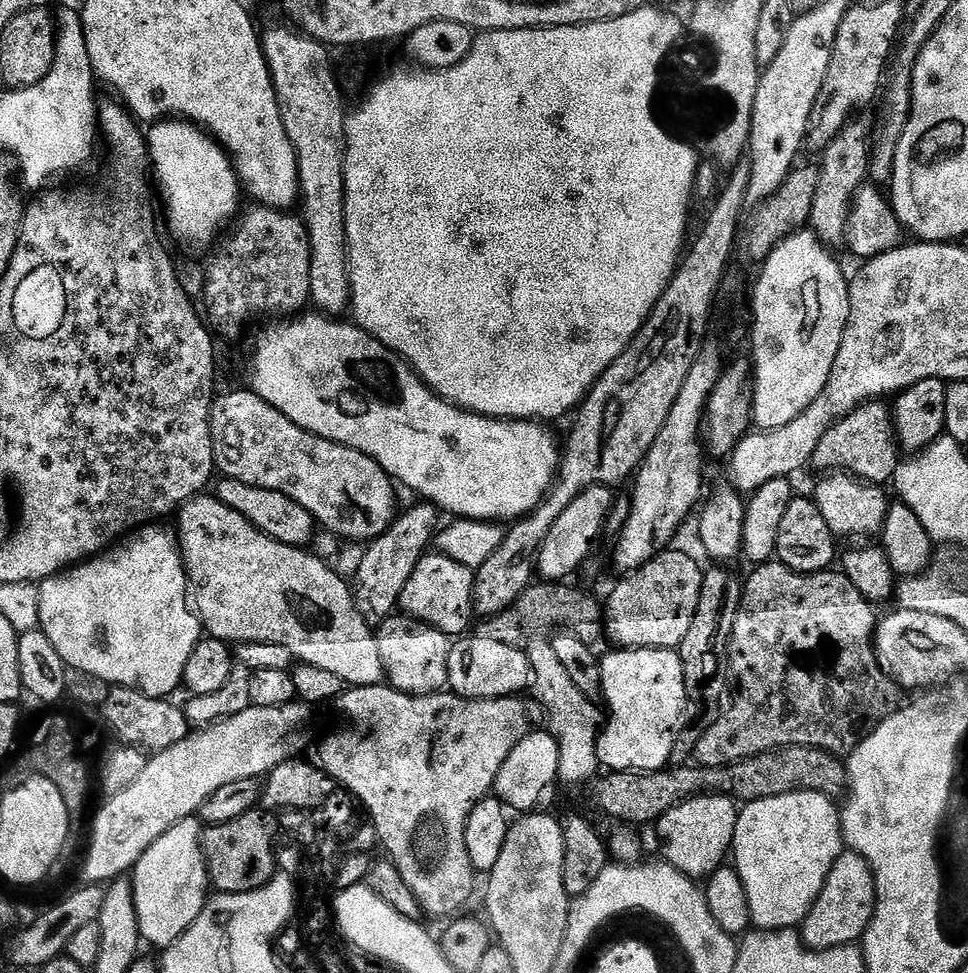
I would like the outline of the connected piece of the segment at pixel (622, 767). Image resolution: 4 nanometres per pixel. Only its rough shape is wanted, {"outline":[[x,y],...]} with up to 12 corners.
{"outline":[[612,650],[613,772],[667,769],[690,708],[678,652]]}

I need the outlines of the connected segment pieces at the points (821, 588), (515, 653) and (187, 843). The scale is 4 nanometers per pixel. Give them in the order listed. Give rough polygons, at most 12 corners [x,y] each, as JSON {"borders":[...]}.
{"borders":[[[753,567],[694,760],[852,749],[901,707],[840,570]],[[479,634],[450,650],[447,687],[497,700],[528,687],[527,651]],[[188,816],[130,879],[141,937],[170,947],[210,896],[201,821]]]}

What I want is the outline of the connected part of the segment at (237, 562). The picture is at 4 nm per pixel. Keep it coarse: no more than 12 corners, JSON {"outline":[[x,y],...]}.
{"outline":[[212,494],[175,517],[211,639],[385,679],[349,581]]}

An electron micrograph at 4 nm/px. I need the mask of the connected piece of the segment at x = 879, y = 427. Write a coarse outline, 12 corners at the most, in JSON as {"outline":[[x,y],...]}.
{"outline":[[887,403],[833,424],[811,467],[893,481],[900,447]]}

